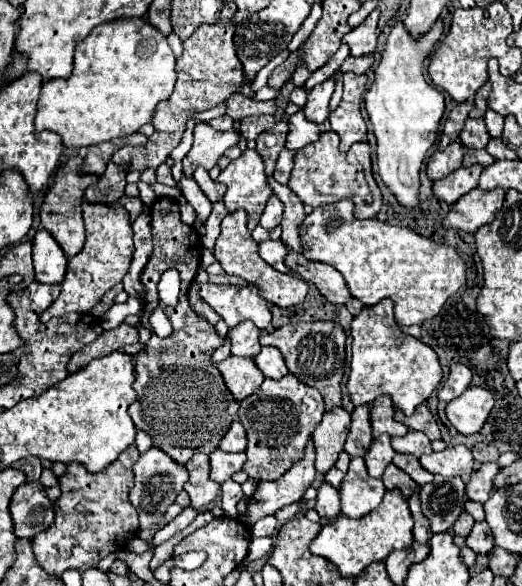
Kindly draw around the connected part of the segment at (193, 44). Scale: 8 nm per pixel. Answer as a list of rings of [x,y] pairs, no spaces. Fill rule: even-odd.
[[[222,19],[222,21],[216,21],[214,25],[198,27],[198,31],[194,31],[194,35],[190,35],[190,39],[184,41],[184,51],[178,57],[178,65],[176,65],[178,81],[176,81],[174,93],[170,95],[170,99],[158,103],[154,111],[154,121],[152,121],[156,129],[154,135],[148,137],[148,143],[142,147],[118,149],[112,155],[114,163],[128,163],[130,169],[140,169],[140,171],[148,167],[156,169],[160,163],[168,159],[172,149],[182,141],[186,121],[196,111],[212,109],[240,89],[240,85],[244,83],[244,75],[242,75],[242,65],[236,57],[232,37],[234,37],[232,21]]]

